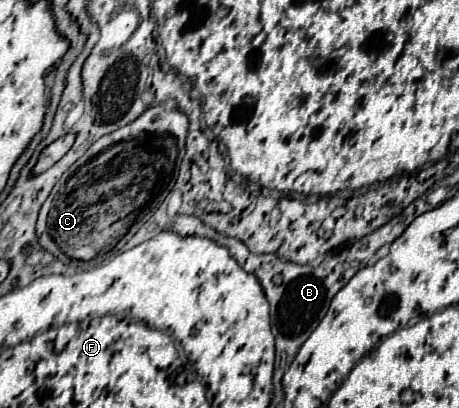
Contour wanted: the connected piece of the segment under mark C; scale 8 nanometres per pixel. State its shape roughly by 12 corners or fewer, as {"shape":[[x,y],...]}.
{"shape":[[150,107],[54,185],[36,235],[92,261],[162,201],[188,117]]}

